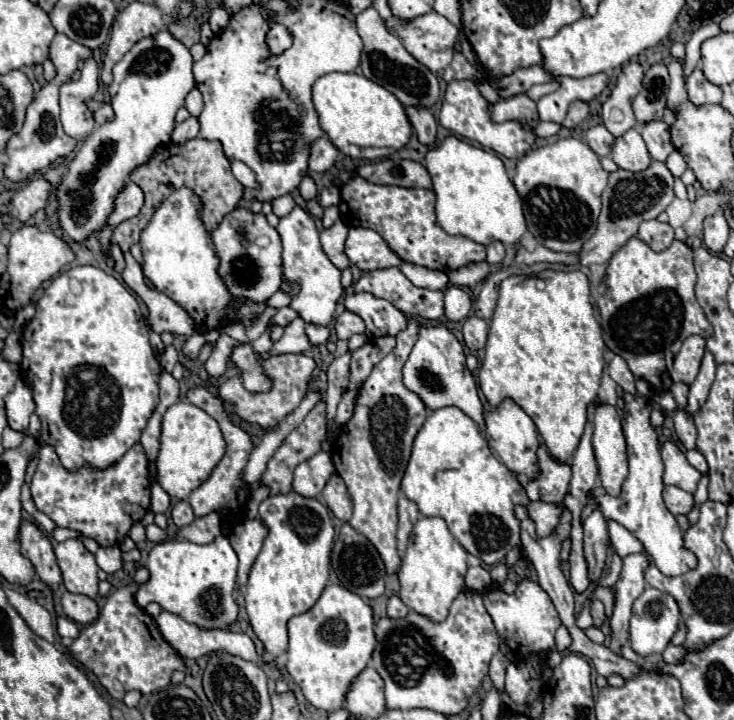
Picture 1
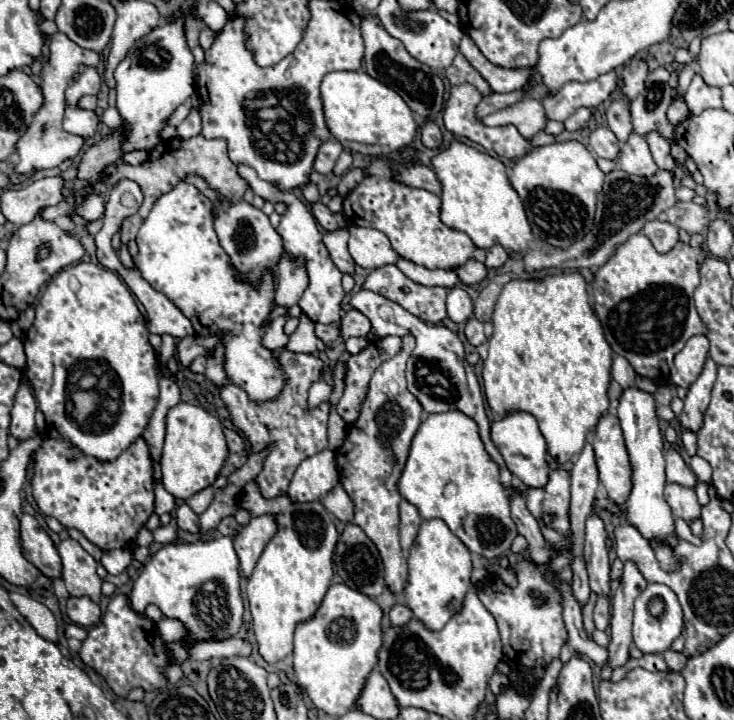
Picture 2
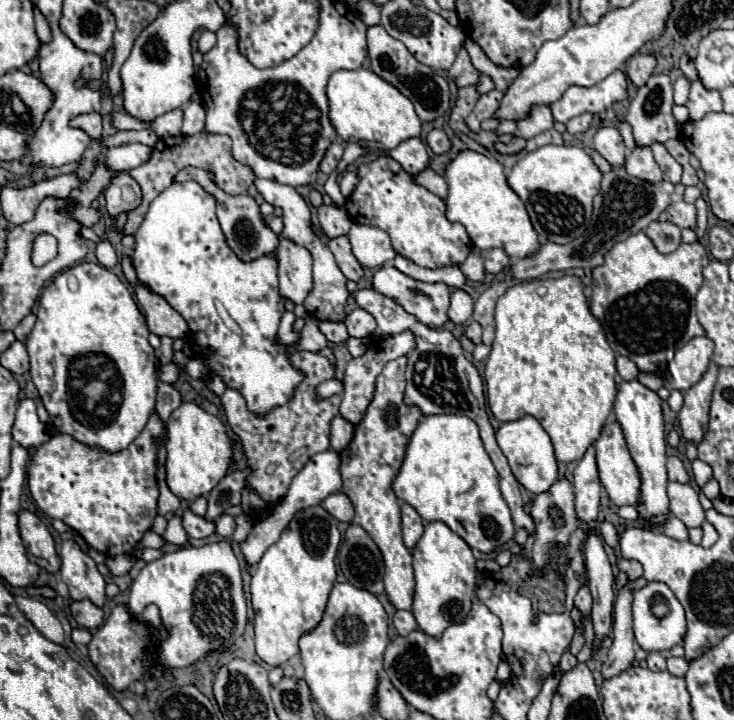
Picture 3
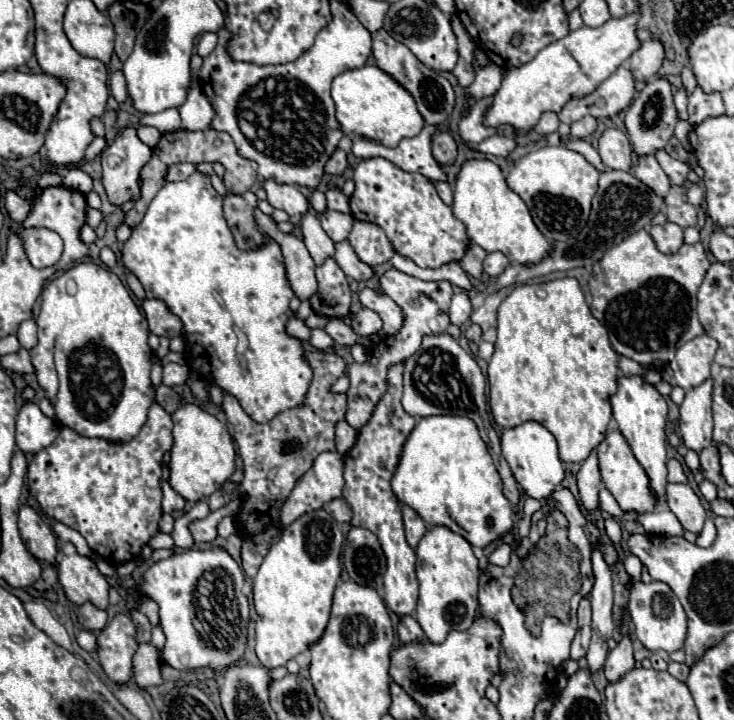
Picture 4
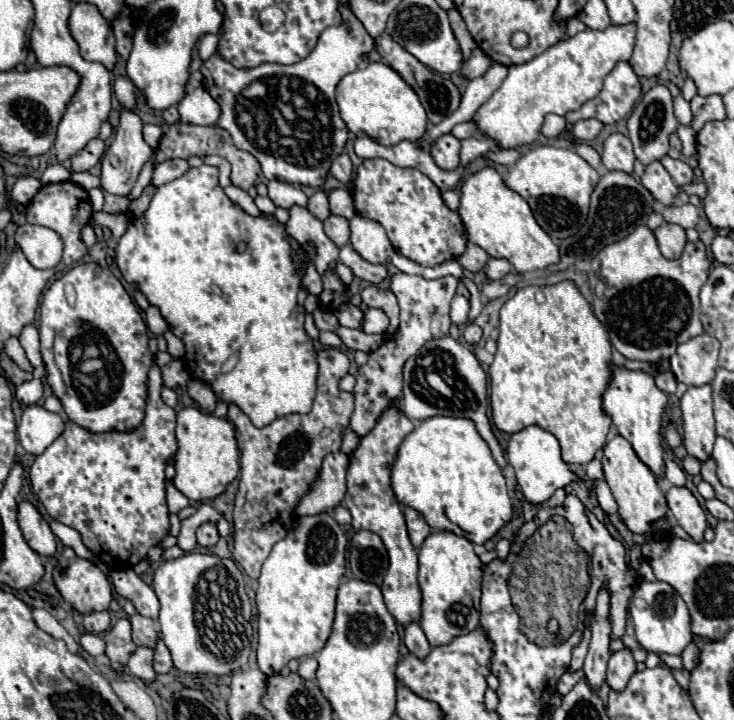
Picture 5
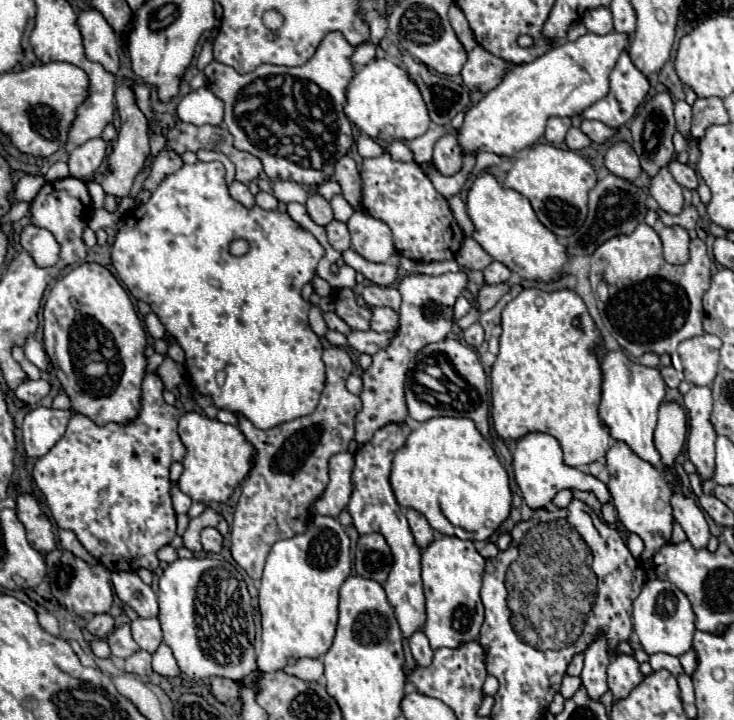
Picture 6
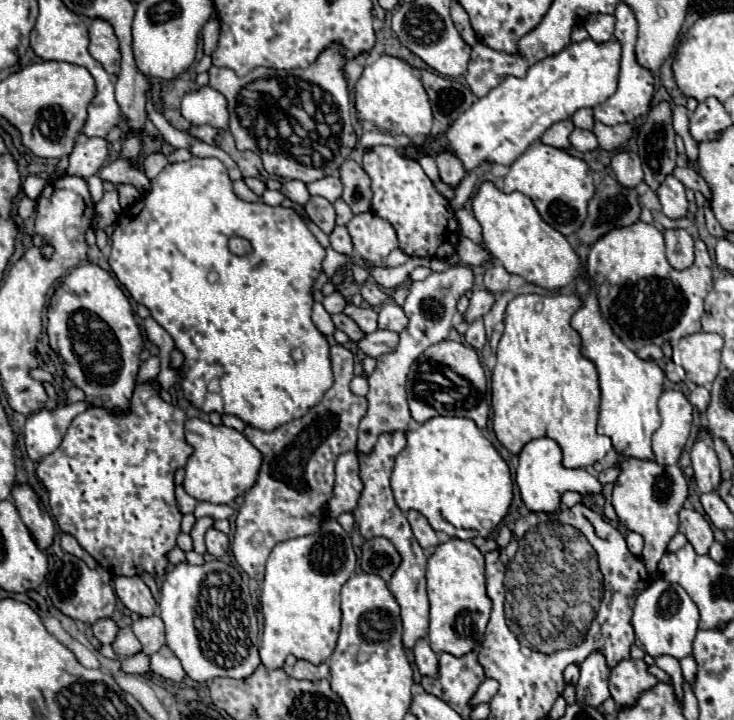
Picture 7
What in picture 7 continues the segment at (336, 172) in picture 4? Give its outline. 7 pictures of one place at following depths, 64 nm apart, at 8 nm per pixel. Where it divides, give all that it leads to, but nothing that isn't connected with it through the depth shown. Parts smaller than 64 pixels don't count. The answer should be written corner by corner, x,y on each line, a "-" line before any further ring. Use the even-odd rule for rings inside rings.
344,160
338,168
338,174
344,186
342,198
352,208
352,212
354,214
370,212
372,190
370,190
368,174
362,170
362,166
358,166
354,160

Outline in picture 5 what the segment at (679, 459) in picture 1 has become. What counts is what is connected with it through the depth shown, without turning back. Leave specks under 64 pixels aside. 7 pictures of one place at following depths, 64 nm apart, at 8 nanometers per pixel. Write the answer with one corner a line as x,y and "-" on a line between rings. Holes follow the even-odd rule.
666,460
666,480
670,480
674,486
684,486
686,484
684,470
674,460

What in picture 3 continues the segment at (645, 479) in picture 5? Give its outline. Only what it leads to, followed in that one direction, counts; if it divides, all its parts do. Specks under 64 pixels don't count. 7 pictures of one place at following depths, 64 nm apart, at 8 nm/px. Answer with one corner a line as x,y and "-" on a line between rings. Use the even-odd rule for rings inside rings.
606,422
600,438
594,442
600,482
616,506
636,504
640,490
640,476
628,452
618,422

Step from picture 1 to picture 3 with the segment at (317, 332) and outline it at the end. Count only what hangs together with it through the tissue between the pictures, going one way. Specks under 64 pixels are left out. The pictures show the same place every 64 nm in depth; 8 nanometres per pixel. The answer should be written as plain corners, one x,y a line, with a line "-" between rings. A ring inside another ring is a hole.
320,322
320,332
328,338
328,342
346,342
348,332
342,322

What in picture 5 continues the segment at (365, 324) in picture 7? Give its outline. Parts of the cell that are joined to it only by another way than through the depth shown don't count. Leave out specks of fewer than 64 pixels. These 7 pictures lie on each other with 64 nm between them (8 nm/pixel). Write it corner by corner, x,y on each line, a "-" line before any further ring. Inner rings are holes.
346,304
344,308
340,308
340,312
336,312
336,318
342,326
346,328
360,328
360,320
362,320
362,312
352,306
352,304

